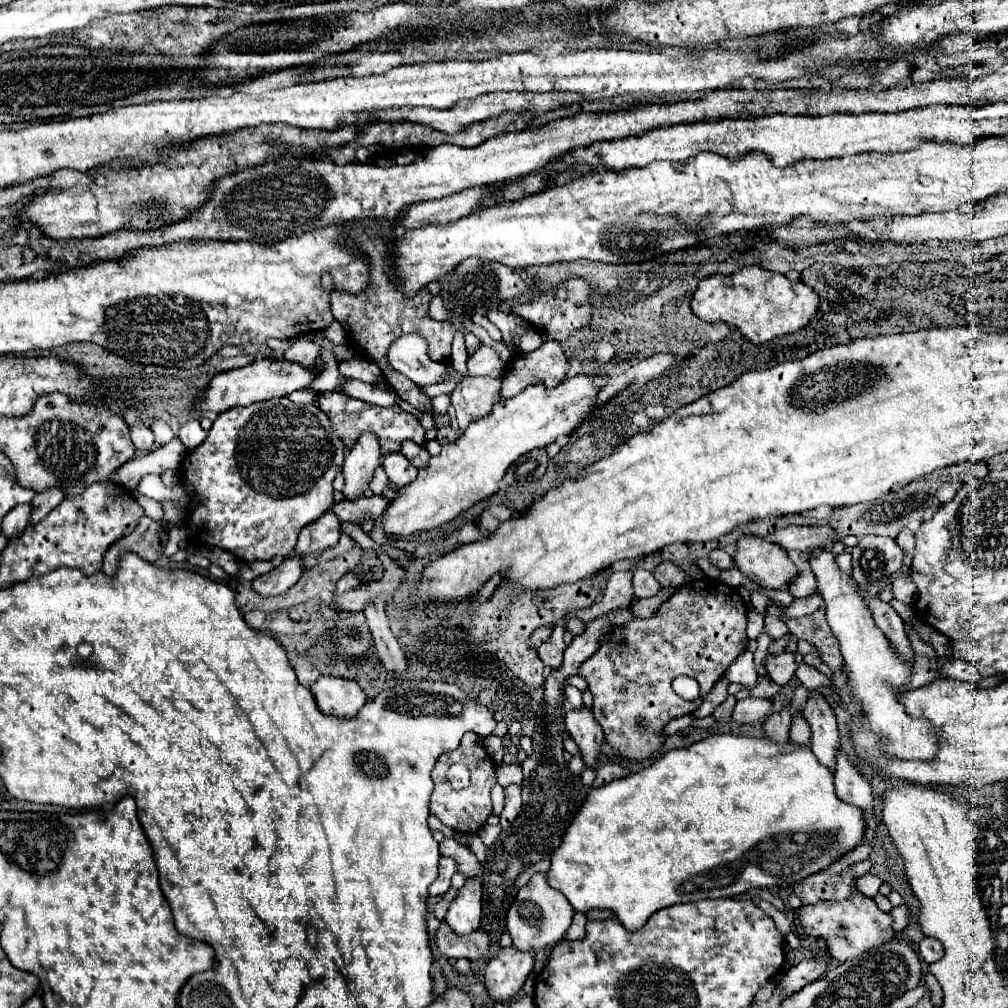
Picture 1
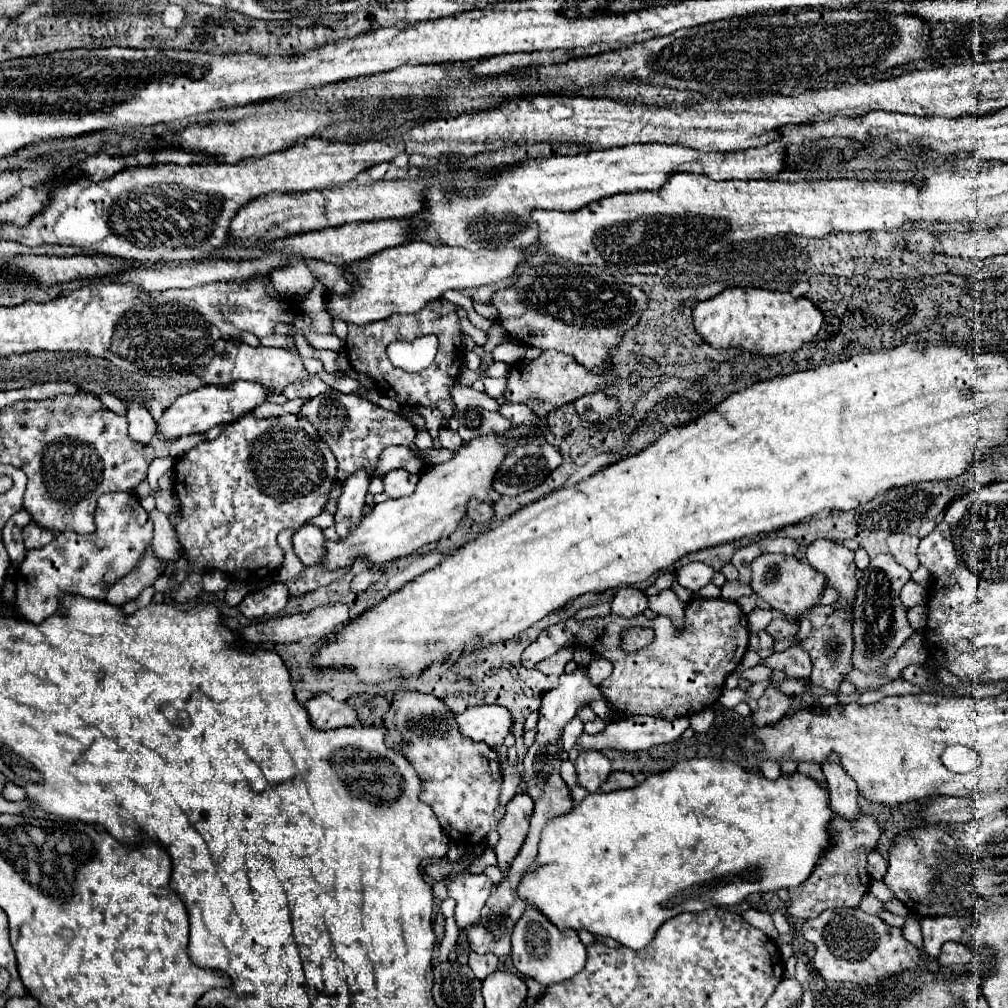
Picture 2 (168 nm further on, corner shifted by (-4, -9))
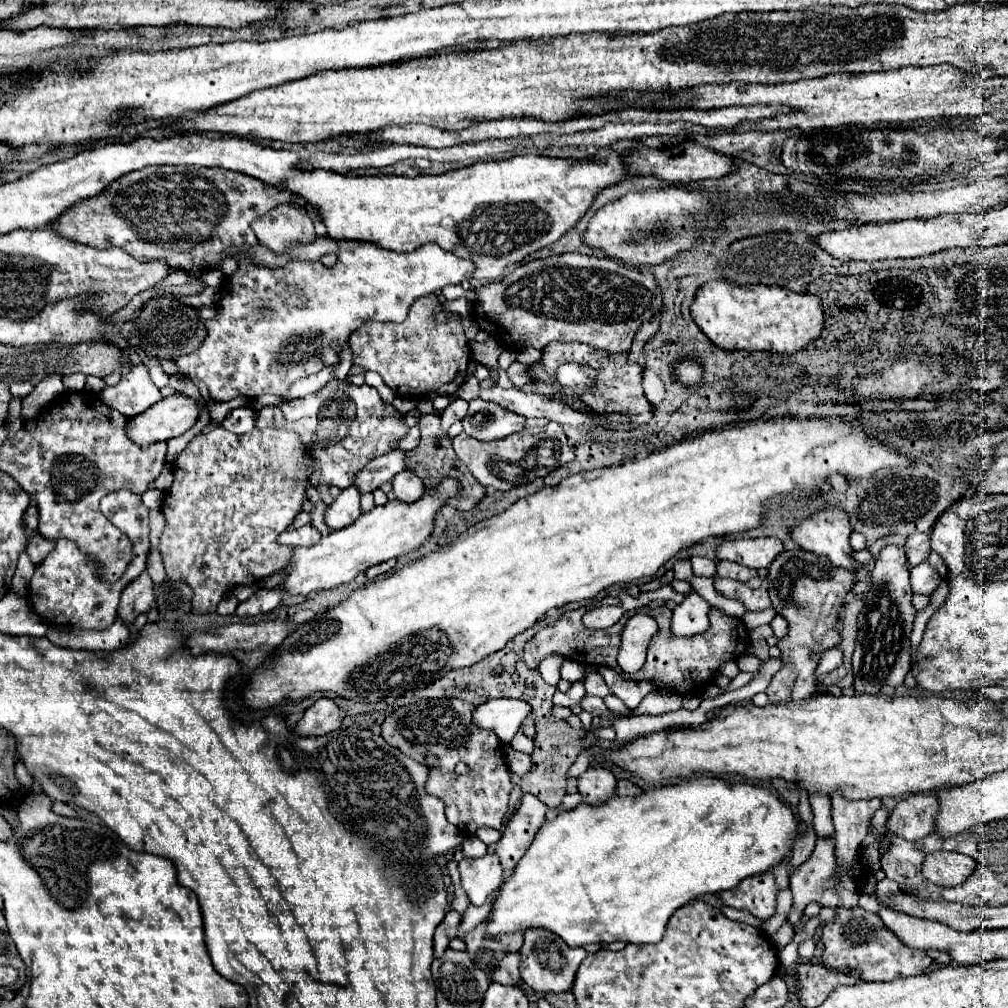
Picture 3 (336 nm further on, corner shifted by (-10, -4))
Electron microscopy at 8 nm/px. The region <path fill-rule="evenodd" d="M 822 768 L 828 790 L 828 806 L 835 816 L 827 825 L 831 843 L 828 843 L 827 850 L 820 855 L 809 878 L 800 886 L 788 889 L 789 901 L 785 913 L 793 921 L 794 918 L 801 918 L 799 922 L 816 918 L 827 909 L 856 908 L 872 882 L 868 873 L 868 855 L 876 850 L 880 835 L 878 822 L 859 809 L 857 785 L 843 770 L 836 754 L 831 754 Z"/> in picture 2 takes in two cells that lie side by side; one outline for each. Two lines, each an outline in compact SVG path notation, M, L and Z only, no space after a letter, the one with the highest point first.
M831 754L829 761L822 765L828 790L828 806L832 815L855 822L862 812L858 806L859 791L855 782L848 777L838 762L836 754Z
M865 813L855 822L835 816L829 821L827 832L831 835L831 843L820 855L809 878L800 886L788 889L789 901L785 913L793 921L794 918L801 918L799 922L816 918L827 909L856 908L869 891L872 878L868 873L868 855L876 850L880 835L878 822Z

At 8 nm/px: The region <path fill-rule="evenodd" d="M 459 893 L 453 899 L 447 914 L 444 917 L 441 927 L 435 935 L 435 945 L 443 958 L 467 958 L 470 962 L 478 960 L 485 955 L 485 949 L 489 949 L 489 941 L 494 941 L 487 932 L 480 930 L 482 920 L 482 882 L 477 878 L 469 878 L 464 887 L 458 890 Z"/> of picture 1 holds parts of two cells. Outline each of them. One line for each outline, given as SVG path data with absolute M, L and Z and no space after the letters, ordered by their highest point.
M469 878L453 899L444 923L451 927L456 936L470 936L480 930L482 920L482 882Z
M444 922L436 932L435 945L443 958L464 957L473 962L485 955L485 949L489 949L489 941L494 941L490 934L482 930L470 933L470 936L456 936L451 927Z

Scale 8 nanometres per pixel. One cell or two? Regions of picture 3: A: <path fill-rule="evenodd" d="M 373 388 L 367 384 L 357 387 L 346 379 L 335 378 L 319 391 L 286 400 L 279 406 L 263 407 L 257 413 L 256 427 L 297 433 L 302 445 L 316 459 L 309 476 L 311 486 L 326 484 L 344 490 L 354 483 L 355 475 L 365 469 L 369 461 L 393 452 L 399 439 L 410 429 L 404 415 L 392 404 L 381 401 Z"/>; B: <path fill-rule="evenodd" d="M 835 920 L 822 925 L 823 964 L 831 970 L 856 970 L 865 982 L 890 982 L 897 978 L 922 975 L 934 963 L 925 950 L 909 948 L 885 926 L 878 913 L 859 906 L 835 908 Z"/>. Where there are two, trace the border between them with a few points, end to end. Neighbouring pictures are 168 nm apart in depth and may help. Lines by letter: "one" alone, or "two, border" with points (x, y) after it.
A: one
B: one

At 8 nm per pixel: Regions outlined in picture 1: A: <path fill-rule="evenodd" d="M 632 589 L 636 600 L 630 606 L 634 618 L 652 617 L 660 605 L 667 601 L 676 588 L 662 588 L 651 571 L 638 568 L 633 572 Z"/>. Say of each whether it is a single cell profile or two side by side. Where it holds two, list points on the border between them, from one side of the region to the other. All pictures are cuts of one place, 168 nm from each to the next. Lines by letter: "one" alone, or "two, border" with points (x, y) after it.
A: two, border (661, 587), (650, 597), (638, 598), (636, 600)

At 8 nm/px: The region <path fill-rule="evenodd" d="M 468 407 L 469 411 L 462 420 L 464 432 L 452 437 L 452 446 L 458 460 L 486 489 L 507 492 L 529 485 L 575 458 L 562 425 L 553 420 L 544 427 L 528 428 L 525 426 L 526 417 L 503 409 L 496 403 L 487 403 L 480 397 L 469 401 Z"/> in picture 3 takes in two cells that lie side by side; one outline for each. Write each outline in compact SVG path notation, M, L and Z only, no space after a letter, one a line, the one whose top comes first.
M480 397L469 401L468 407L462 427L464 433L479 441L503 439L526 427L526 417L503 409L496 403L487 403Z
M553 420L548 422L544 427L525 427L508 437L492 441L479 441L467 433L459 432L456 437L452 437L452 446L458 460L466 465L466 469L483 487L507 492L545 478L575 458L562 425Z

